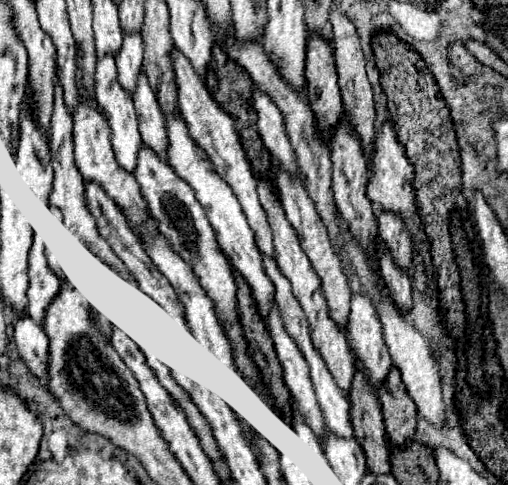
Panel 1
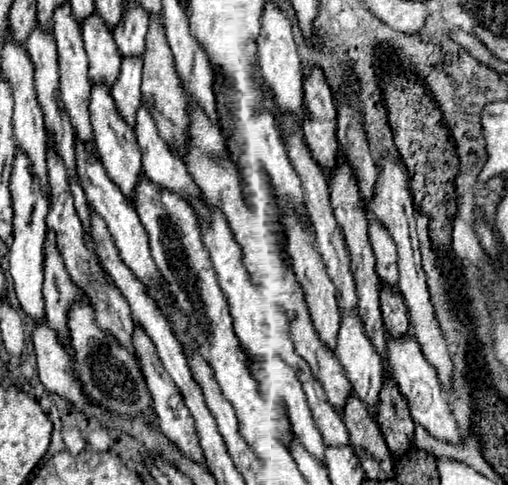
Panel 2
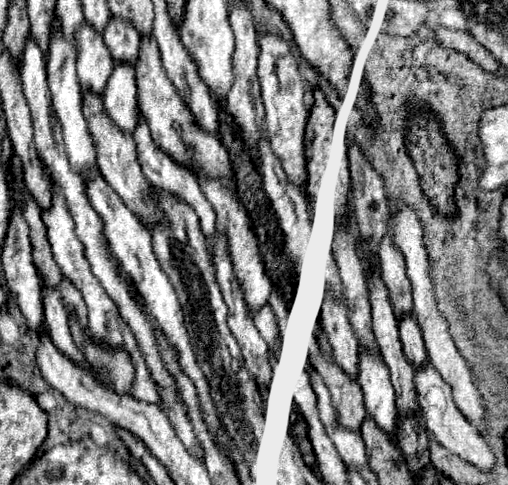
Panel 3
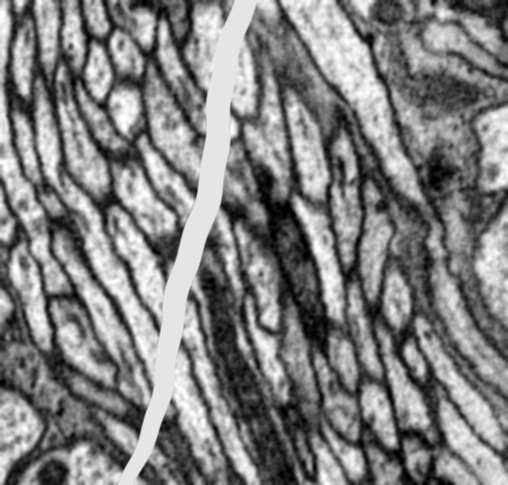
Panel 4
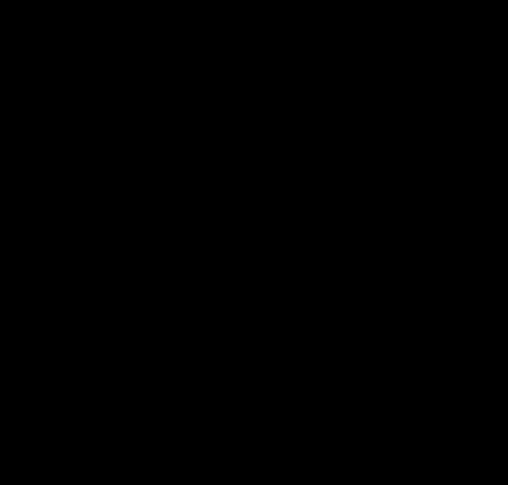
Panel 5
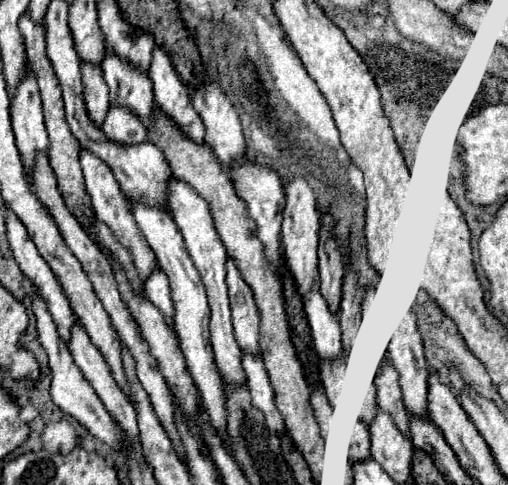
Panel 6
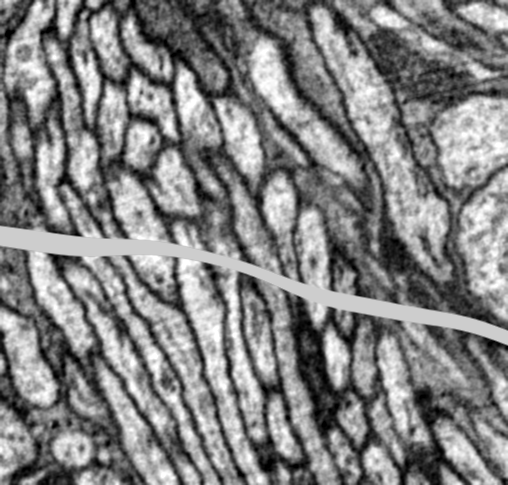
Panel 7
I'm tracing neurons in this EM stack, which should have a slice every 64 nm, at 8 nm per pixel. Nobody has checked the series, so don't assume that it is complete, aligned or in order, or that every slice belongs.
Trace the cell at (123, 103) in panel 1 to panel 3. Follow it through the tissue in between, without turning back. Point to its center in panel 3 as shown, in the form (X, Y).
(117, 150)

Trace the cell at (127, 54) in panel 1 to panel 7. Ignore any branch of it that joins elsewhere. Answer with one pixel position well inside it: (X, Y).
(142, 142)

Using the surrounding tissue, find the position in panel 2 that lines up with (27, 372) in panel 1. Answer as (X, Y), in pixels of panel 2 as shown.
(39, 367)

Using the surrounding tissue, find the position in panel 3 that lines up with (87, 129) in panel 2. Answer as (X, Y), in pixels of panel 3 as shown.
(77, 121)

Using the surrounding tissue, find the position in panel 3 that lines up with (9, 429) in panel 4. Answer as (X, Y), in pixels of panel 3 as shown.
(10, 430)

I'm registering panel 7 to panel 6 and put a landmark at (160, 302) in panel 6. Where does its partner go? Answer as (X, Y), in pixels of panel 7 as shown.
(171, 308)

